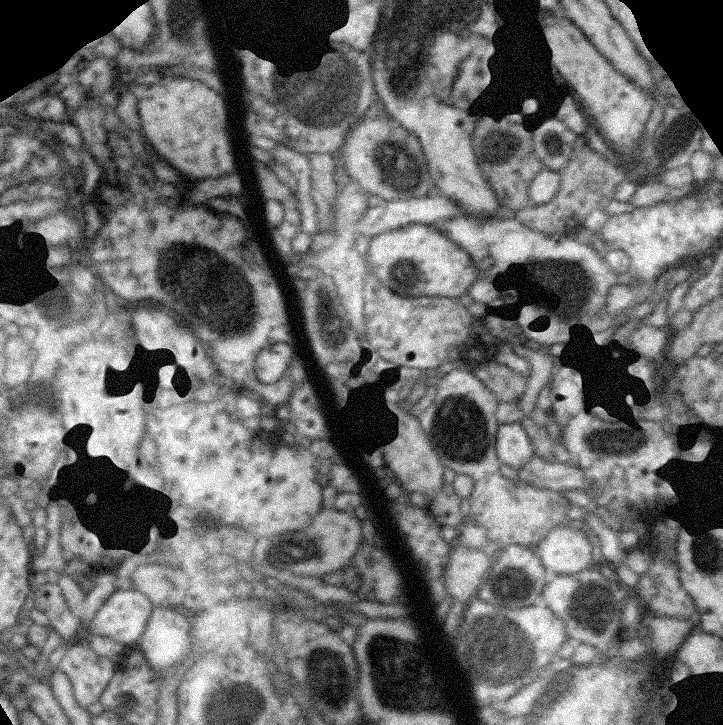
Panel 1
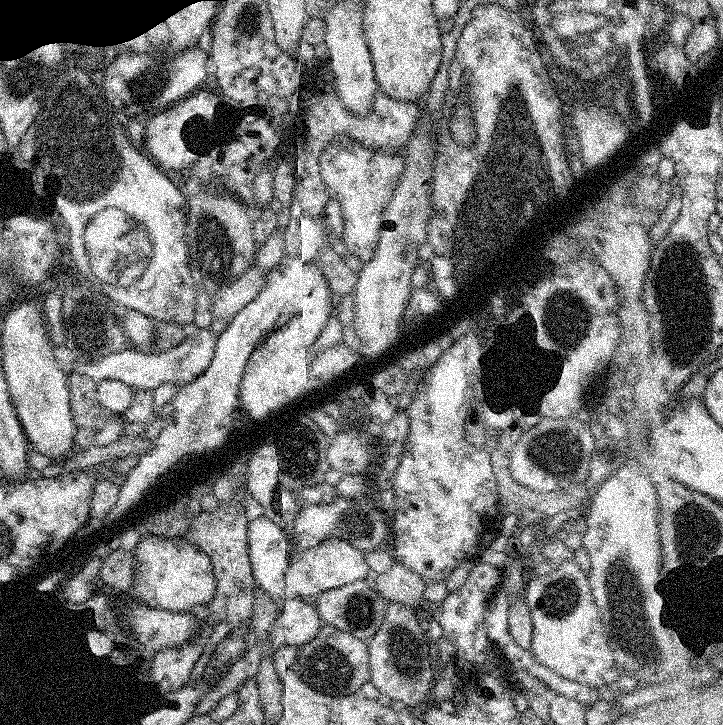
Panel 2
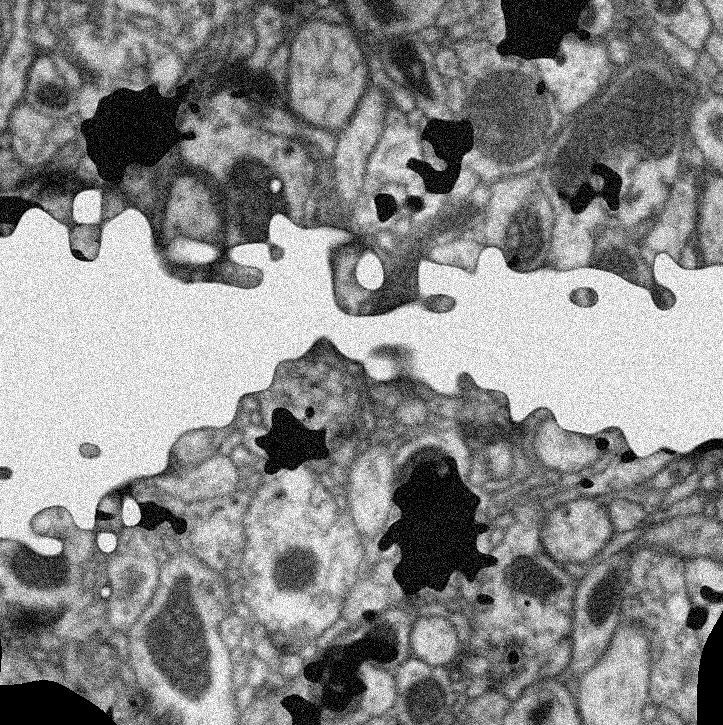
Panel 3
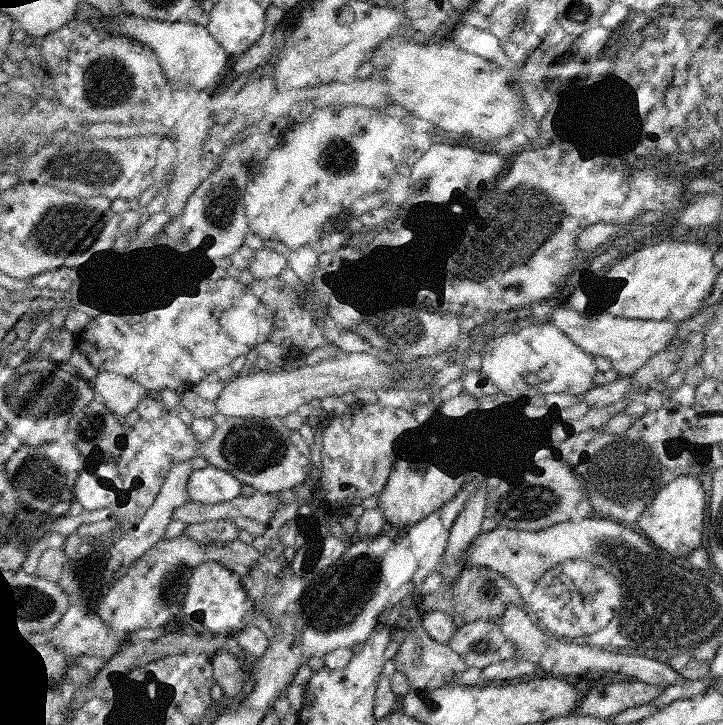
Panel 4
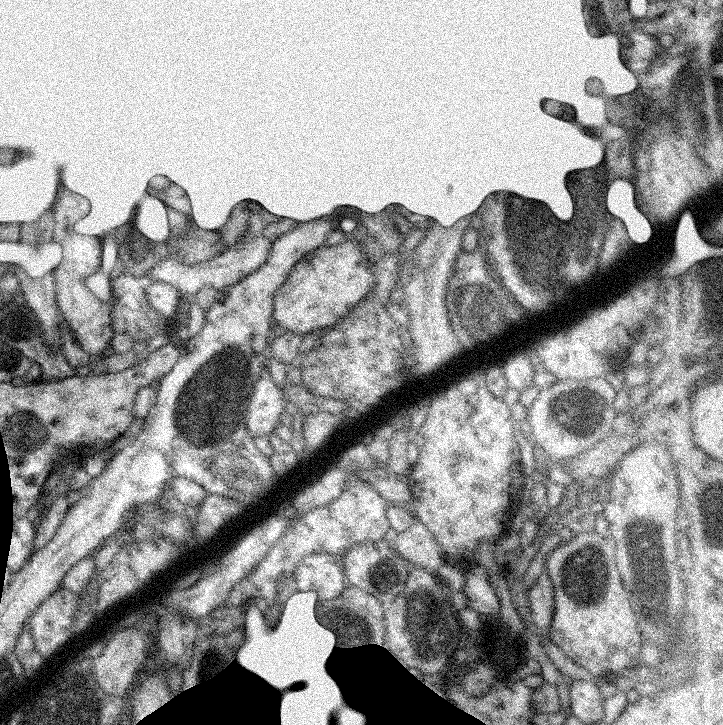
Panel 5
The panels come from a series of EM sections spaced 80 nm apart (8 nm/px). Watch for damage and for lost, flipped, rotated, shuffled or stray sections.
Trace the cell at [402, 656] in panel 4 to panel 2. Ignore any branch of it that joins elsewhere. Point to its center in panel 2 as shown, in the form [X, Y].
[87, 412]

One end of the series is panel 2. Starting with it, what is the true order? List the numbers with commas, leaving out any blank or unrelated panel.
2, 5, 4, 1, 3

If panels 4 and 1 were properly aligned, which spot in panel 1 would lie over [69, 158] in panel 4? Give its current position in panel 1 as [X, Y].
[330, 706]

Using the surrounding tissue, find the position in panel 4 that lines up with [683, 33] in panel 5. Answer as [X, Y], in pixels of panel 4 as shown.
[638, 82]

